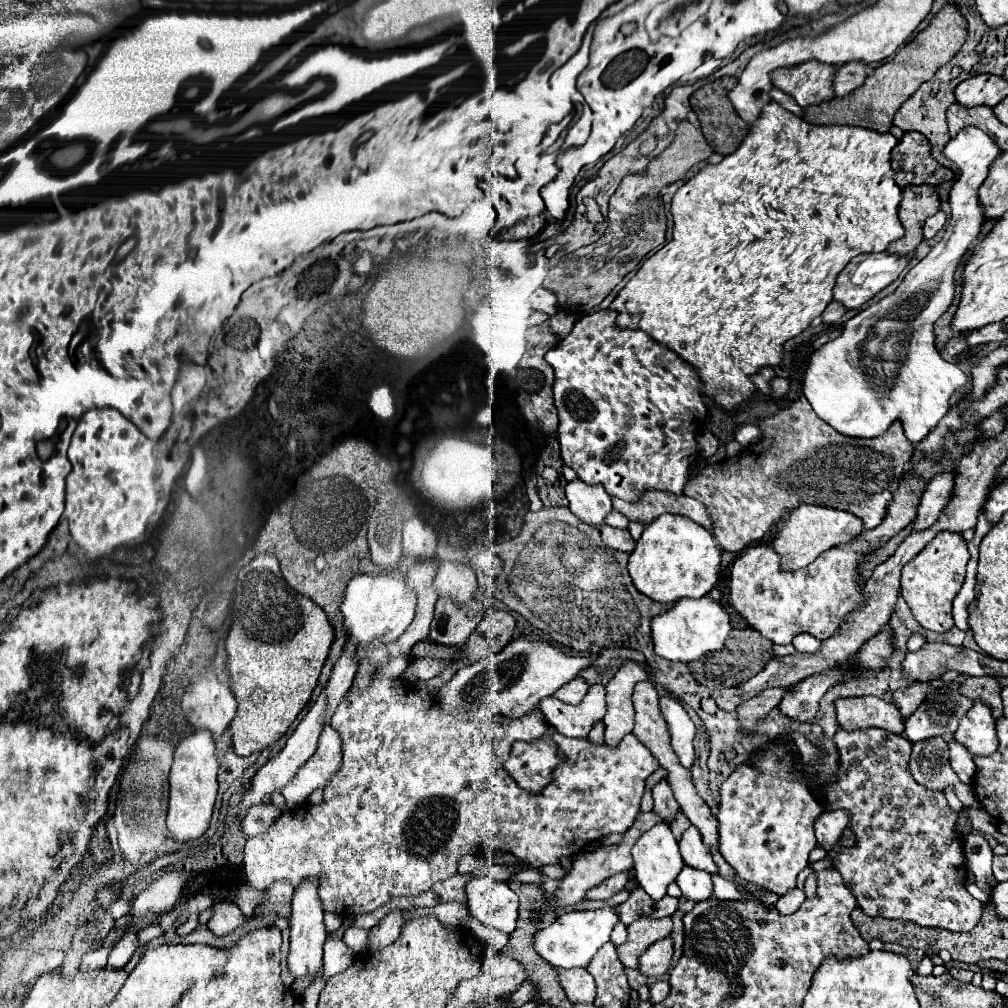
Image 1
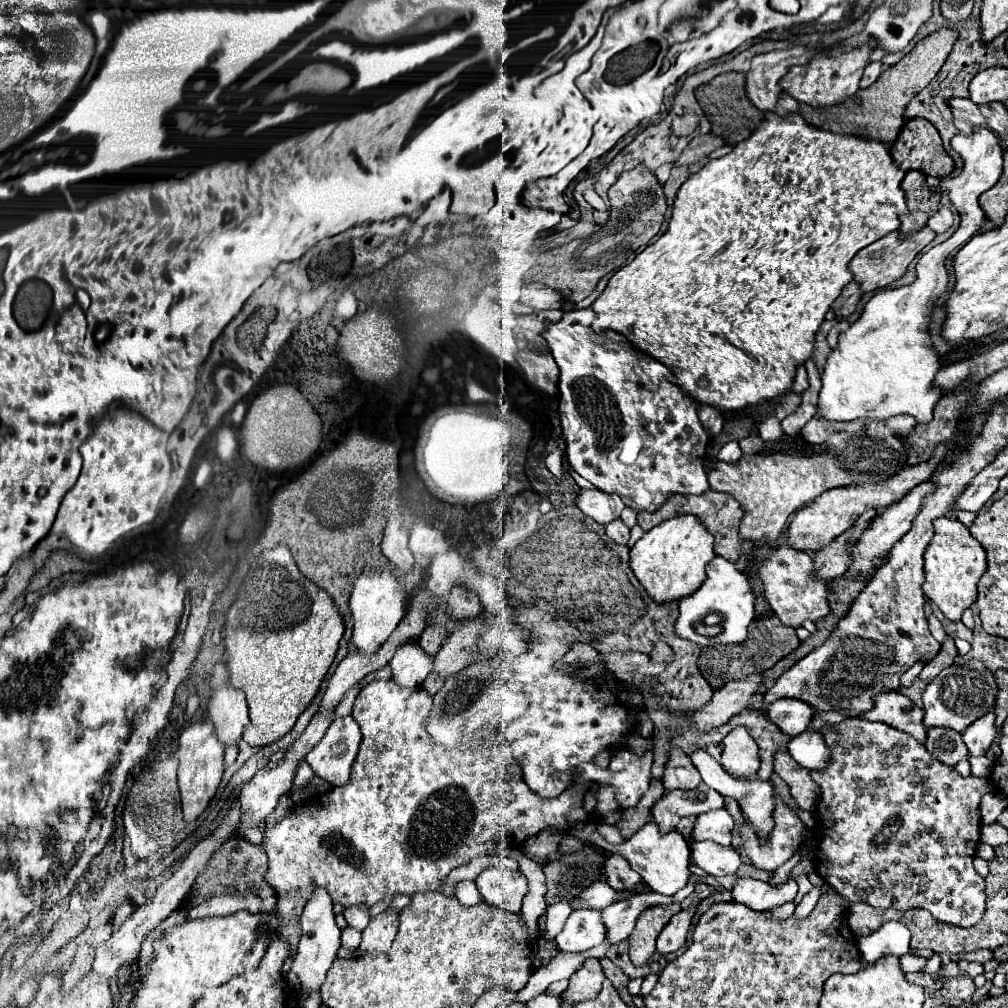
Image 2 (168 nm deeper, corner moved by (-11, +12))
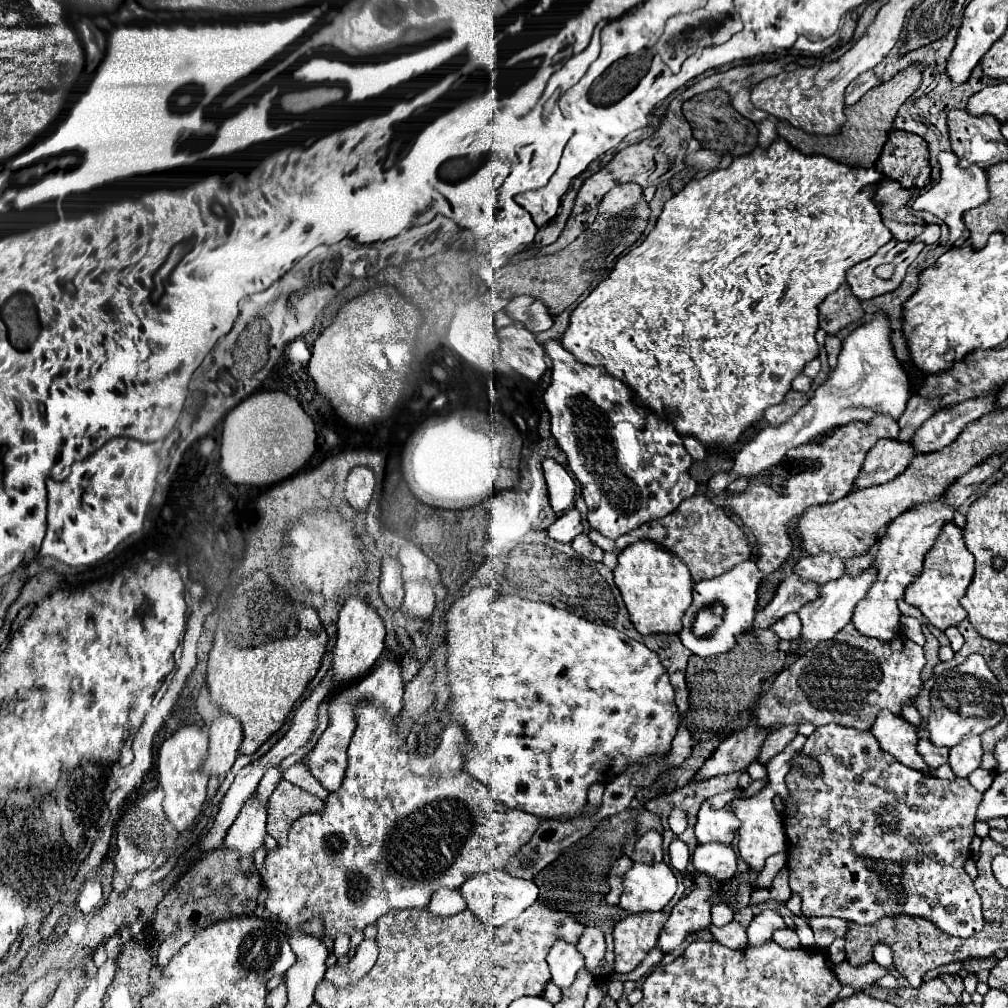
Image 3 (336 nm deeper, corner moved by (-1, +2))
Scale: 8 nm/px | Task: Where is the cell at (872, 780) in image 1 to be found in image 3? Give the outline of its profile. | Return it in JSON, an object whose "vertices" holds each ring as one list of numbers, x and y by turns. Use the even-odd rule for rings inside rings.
{"vertices":[[823,725,823,727,817,727,811,737,807,737,803,751,821,763,823,775,817,779,809,779,799,769,791,769,791,773,785,777,785,783,787,783,789,793,791,793,791,797,787,801,783,801,785,803,783,819,785,819,787,841,789,841,789,845,787,845,787,855,789,855,787,867,791,871,789,885,791,885,791,891,799,893,803,899,801,911,807,917,829,917,829,915,833,915,833,917,855,921,861,925,873,925,875,921,879,921,883,917,893,917,893,915,905,913,911,917,923,917,923,919,931,921,939,931,953,935,953,937,973,937,977,931,981,931,981,927,983,927,981,899,973,887,971,877,965,873,963,865,971,857,969,843,975,837,975,811,977,811,977,805,979,805,983,793,979,793,967,779,945,781,945,779,937,779,935,775,927,775,927,773,921,773,917,769,905,767,893,755,885,753,879,747,879,741,869,731,855,731,849,727,841,727,841,725]]}

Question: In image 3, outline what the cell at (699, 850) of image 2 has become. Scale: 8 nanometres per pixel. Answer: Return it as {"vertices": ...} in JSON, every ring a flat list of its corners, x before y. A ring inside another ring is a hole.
{"vertices":[[697,845,693,867,717,881,729,881,735,873,737,857,731,845]]}

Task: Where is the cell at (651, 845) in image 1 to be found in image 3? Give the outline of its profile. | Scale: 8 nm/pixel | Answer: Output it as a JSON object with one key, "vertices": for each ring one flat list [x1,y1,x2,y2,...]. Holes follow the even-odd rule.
{"vertices":[[665,861,659,863,633,863,631,869,623,877,623,895,621,895,621,907,631,913,643,913,643,911,661,911,675,895,677,891,677,879,671,871,671,867]]}

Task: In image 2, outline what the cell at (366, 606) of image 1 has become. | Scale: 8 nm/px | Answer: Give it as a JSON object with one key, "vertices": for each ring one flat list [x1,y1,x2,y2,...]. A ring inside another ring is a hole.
{"vertices":[[387,571,383,573,363,573,355,585,353,593,349,599,351,607,351,617,353,617,353,637,351,643,357,647,361,653,375,653,387,639,389,635,397,629,399,621,405,617,405,587]]}

